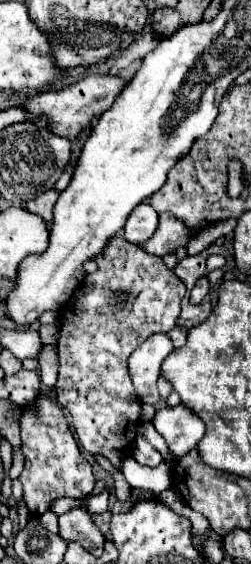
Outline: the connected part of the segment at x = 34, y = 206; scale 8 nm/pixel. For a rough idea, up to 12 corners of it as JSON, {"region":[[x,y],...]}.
{"region":[[56,188],[26,204],[30,212],[52,224],[52,210],[58,200]]}

